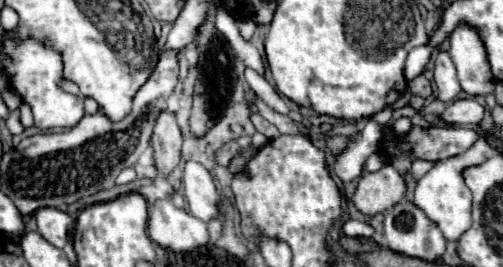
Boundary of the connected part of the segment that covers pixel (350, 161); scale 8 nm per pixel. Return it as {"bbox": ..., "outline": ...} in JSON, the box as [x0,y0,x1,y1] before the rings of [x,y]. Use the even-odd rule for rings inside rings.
{"bbox":[334,106,392,182],"outline":[[[386,106],[368,120],[368,124],[358,132],[358,138],[350,140],[350,144],[340,154],[336,154],[334,172],[342,182],[356,180],[362,174],[368,156],[372,156],[380,148],[382,132],[378,124],[388,124],[390,120],[392,120],[392,108]]]}

